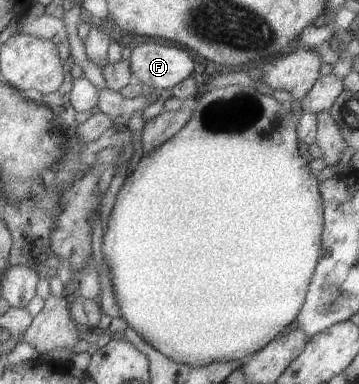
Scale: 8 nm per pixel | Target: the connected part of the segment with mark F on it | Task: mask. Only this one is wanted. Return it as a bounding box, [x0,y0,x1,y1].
[127,42,195,90]

